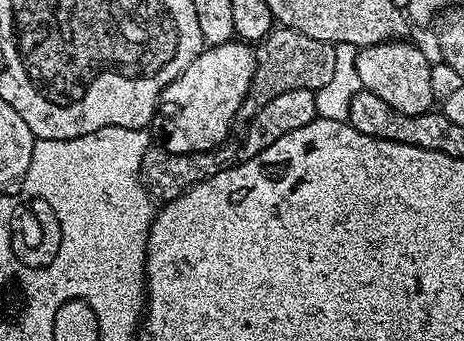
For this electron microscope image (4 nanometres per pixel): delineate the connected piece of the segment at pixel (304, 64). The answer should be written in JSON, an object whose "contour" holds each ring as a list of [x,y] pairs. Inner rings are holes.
{"contour":[[[275,28],[257,43],[258,63],[250,81],[250,90],[246,94],[242,107],[238,109],[238,118],[249,120],[276,96],[283,92],[292,92],[295,88],[308,88],[317,92],[332,80],[332,72],[336,69],[335,43],[324,40],[312,40],[312,36],[304,36],[304,32],[296,32],[285,28]]]}

